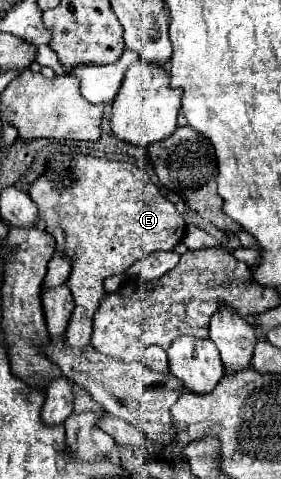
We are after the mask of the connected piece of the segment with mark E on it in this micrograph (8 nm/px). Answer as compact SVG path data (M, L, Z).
M57 151L47 159L45 173L31 183L29 197L37 205L41 205L39 219L57 241L55 253L71 259L73 269L67 279L67 287L71 289L75 309L71 313L67 333L65 333L69 347L83 347L91 339L93 315L107 295L103 289L103 281L107 277L125 273L135 261L147 257L157 249L159 251L173 249L185 237L185 221L183 221L183 215L177 211L175 203L169 201L159 191L159 187L149 179L149 175L133 163Z

